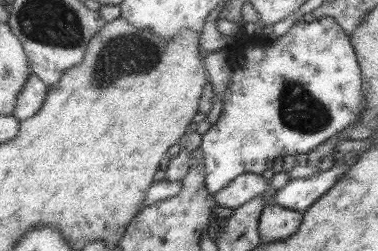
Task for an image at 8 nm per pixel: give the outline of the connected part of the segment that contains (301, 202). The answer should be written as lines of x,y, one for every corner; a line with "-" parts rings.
334,164
332,168
321,172
317,169
311,177
295,178
282,188
275,191
273,202
282,207
307,211
316,200
319,200
337,182
337,178
348,170
346,164

